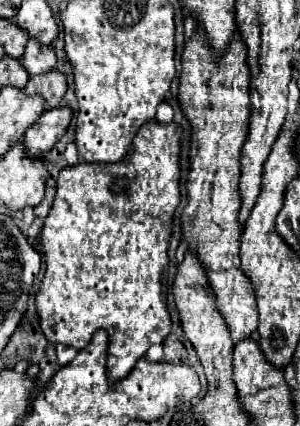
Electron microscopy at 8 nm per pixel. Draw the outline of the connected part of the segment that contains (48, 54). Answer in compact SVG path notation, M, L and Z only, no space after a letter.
M28 39L22 55L22 65L28 71L28 75L48 73L56 67L56 53L52 47L44 47L36 39Z

